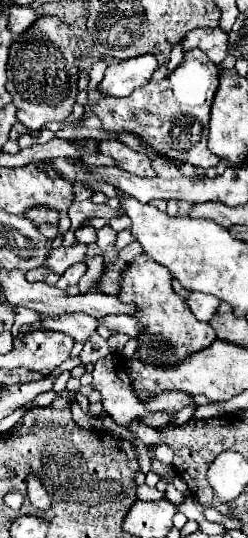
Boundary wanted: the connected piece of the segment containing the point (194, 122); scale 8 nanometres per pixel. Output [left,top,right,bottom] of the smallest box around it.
[89,50,219,168]

